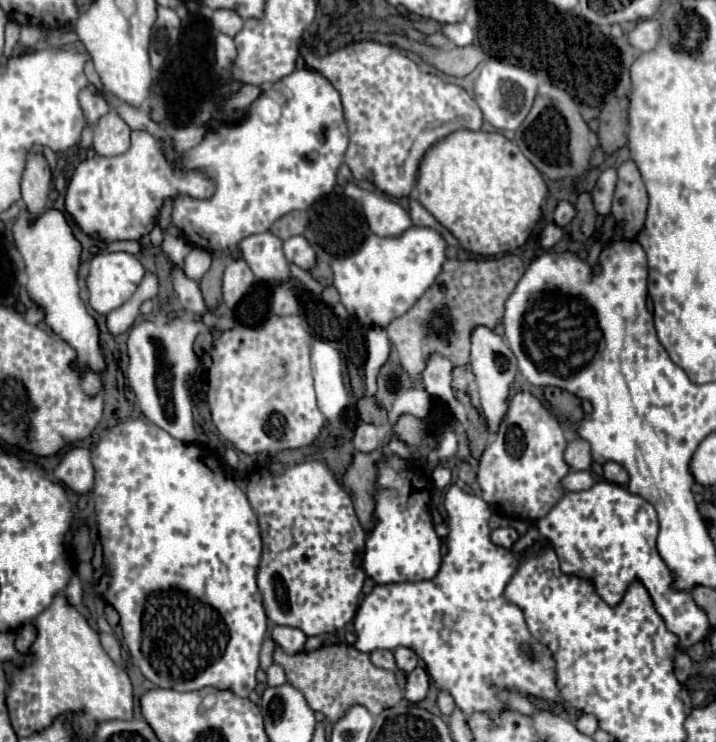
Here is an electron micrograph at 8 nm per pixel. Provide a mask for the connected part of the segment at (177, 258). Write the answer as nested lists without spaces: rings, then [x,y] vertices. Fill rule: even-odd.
[[[165,236],[161,248],[163,248],[163,252],[169,256],[169,260],[173,264],[181,264],[183,258],[187,256],[187,252],[191,250],[191,246],[183,238],[173,238],[173,236]]]

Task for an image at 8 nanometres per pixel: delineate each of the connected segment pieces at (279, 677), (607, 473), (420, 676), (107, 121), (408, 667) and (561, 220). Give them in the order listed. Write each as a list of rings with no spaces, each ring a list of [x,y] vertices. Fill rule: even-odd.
[[[273,664],[273,666],[267,670],[267,686],[277,688],[279,684],[285,684],[285,682],[287,682],[287,680],[285,680],[285,672],[283,672],[283,668],[277,666],[277,664]]]
[[[605,462],[603,464],[603,478],[607,482],[619,484],[619,486],[627,486],[627,482],[629,482],[627,470],[621,464],[617,464],[617,462]]]
[[[417,666],[409,676],[407,676],[407,686],[405,686],[405,698],[413,704],[425,700],[429,692],[429,676],[425,672],[425,668]]]
[[[107,112],[107,116],[101,116],[95,132],[93,132],[93,150],[99,156],[117,156],[127,152],[131,136],[131,128],[125,124],[125,120],[117,112]]]
[[[399,646],[399,648],[395,650],[395,660],[397,660],[399,670],[403,670],[403,672],[407,672],[407,674],[419,664],[419,656],[417,656],[411,648],[403,648],[403,646]]]
[[[559,202],[557,210],[555,210],[555,216],[553,216],[553,222],[561,228],[567,228],[571,224],[571,220],[575,218],[575,208],[569,204],[569,202]]]

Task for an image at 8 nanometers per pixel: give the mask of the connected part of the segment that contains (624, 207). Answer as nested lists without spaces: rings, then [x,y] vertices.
[[[627,160],[617,170],[619,180],[615,186],[615,198],[613,198],[613,210],[611,214],[617,220],[617,226],[623,230],[625,238],[635,238],[647,216],[647,192],[641,180],[641,174],[637,166]]]

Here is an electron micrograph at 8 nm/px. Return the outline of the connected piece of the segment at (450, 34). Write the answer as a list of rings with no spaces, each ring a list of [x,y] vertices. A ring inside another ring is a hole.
[[[465,22],[459,24],[443,24],[441,32],[455,44],[455,46],[469,46],[475,42],[475,28],[469,28]]]

